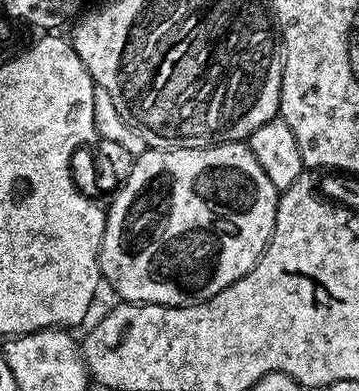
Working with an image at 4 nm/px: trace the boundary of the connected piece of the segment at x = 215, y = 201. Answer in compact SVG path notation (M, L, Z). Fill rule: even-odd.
M227 143L225 145L209 145L206 149L152 149L139 153L134 158L132 175L122 184L121 189L113 194L110 209L105 210L106 226L102 236L102 250L98 252L98 268L101 276L119 293L121 300L126 303L140 305L201 305L203 301L212 299L212 295L220 295L224 287L236 283L254 264L262 258L266 244L276 223L278 198L280 191L264 175L264 167L256 163L256 155L252 155L249 144Z

